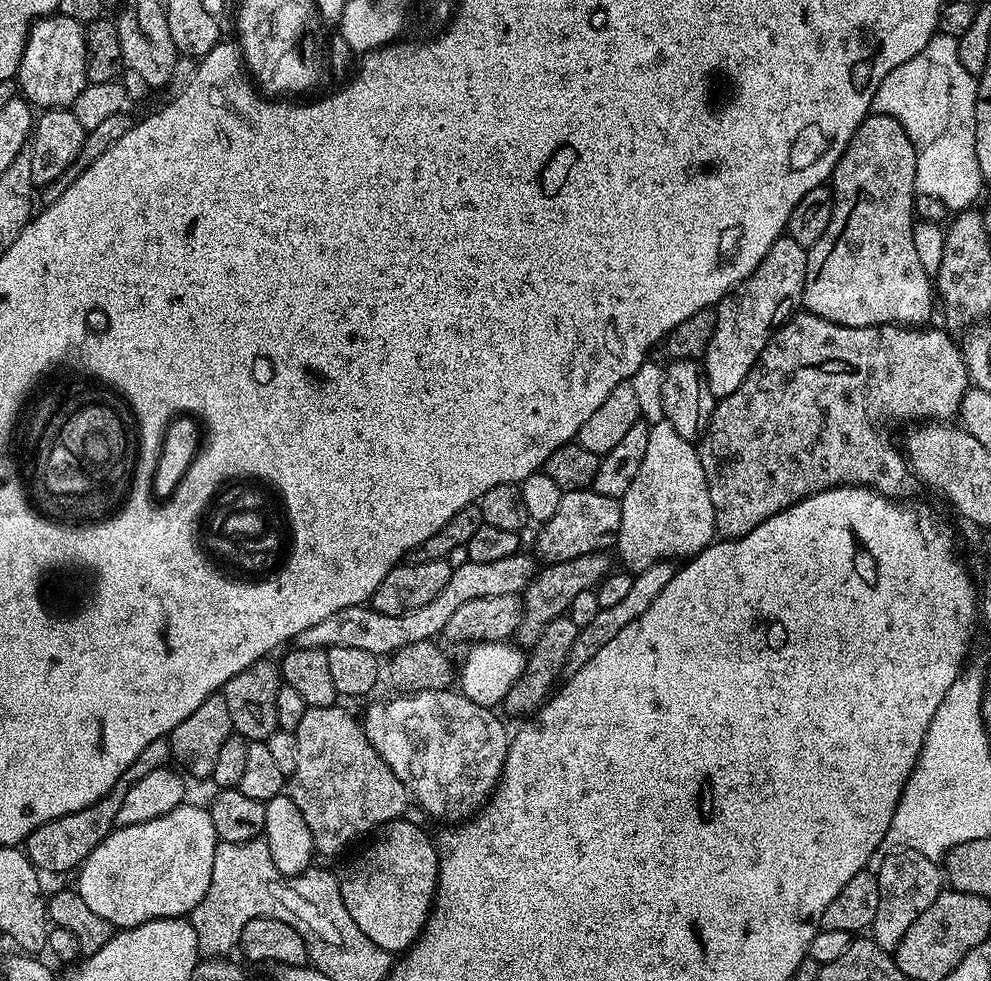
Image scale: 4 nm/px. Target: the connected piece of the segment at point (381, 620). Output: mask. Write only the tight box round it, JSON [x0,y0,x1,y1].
[294,550,538,658]

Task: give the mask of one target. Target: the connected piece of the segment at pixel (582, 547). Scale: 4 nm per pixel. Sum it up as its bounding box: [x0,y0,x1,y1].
[539,488,622,562]

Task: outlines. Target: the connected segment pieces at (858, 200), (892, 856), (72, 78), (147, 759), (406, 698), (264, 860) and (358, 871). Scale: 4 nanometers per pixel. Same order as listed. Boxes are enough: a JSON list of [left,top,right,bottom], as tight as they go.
[[802,111,934,326],[870,848,942,950],[18,14,89,110],[22,738,170,874],[362,688,511,822],[190,840,294,958],[339,818,440,954]]

